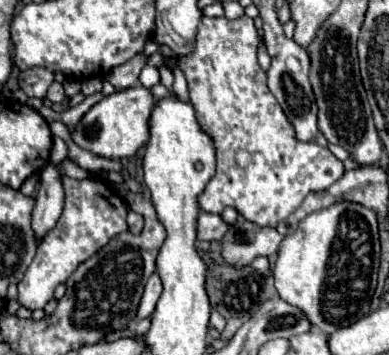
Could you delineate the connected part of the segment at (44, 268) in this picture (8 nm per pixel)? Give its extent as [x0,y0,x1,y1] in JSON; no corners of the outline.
[18,175,128,311]

